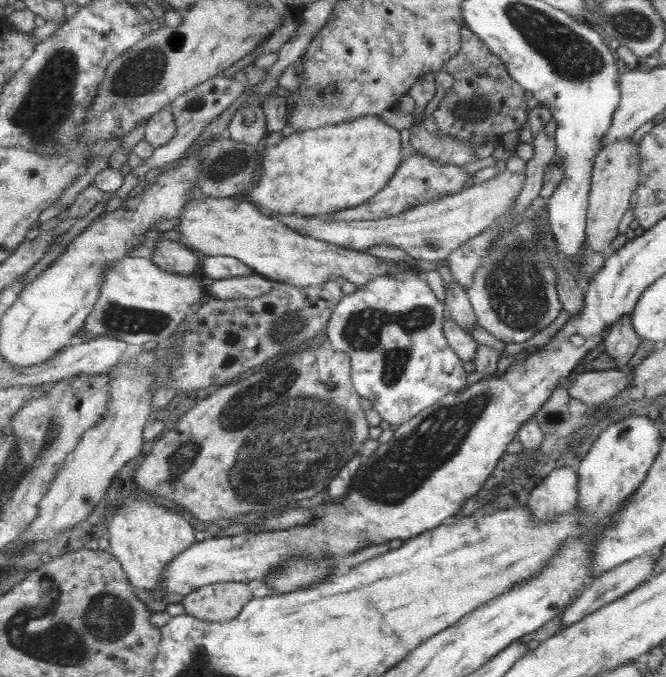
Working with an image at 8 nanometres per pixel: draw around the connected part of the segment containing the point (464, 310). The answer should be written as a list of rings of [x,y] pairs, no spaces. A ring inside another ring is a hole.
[[[454,280],[446,289],[445,296],[447,309],[450,310],[449,318],[460,325],[466,333],[471,332],[477,324],[477,316],[463,286]]]

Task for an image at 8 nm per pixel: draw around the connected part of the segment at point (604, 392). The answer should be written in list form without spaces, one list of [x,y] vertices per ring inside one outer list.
[[[625,369],[606,371],[578,370],[562,383],[567,384],[568,394],[588,406],[599,406],[616,398],[629,387],[631,376]]]

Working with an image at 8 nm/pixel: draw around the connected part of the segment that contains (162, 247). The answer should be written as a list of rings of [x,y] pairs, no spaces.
[[[158,241],[152,259],[171,273],[198,275],[200,258],[194,254],[192,248],[180,241]]]

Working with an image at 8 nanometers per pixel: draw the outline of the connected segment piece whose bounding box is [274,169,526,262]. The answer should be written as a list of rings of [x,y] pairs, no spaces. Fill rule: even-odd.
[[[506,169],[505,173],[457,192],[453,196],[441,198],[430,204],[421,204],[398,217],[374,221],[336,220],[336,222],[330,222],[325,219],[325,216],[312,217],[300,216],[300,214],[277,214],[274,218],[299,233],[305,232],[310,237],[343,247],[368,252],[369,249],[378,245],[394,245],[409,252],[412,258],[436,262],[446,259],[462,243],[479,236],[485,229],[492,226],[495,220],[509,212],[525,180],[525,170],[515,173]]]

